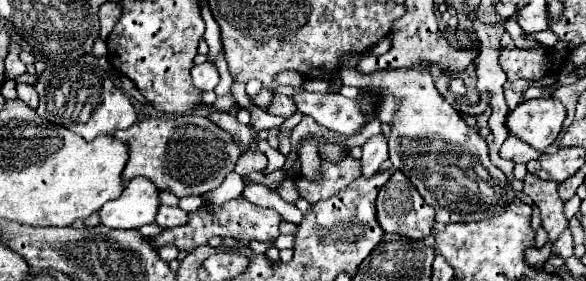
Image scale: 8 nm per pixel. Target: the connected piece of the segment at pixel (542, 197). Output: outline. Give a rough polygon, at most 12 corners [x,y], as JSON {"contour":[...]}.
{"contour":[[524,177],[524,193],[540,209],[542,227],[554,243],[568,227],[556,181]]}

